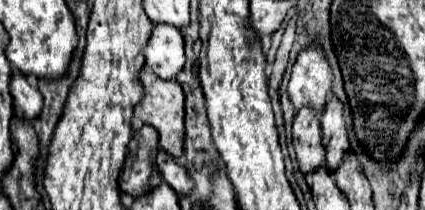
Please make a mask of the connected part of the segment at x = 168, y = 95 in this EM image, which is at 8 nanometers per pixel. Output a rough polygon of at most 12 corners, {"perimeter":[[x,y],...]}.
{"perimeter":[[142,70],[134,108],[160,132],[160,148],[184,158],[184,90]]}

